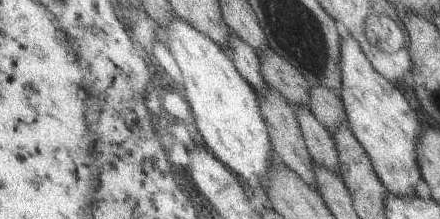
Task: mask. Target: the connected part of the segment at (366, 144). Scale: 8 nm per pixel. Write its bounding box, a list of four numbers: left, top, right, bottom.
[337,32,422,197]

